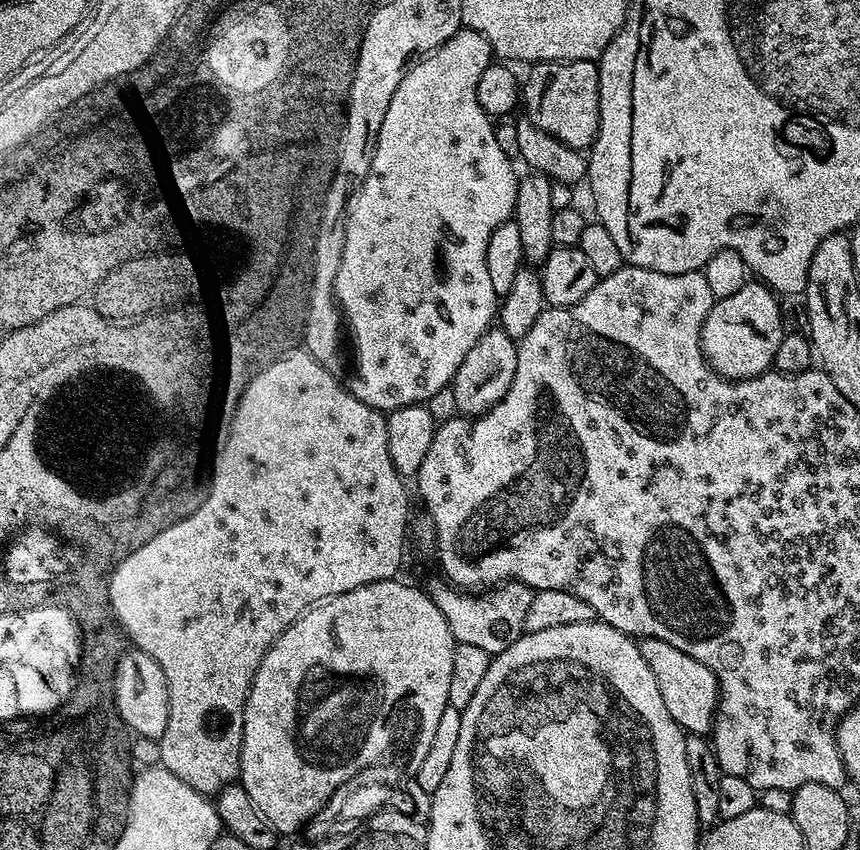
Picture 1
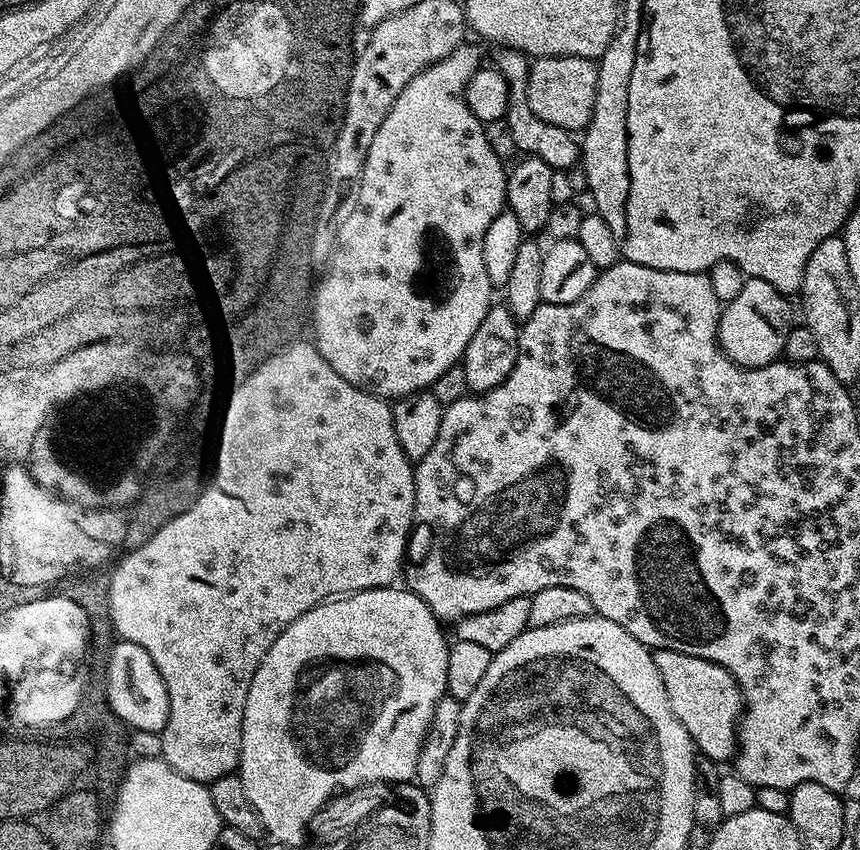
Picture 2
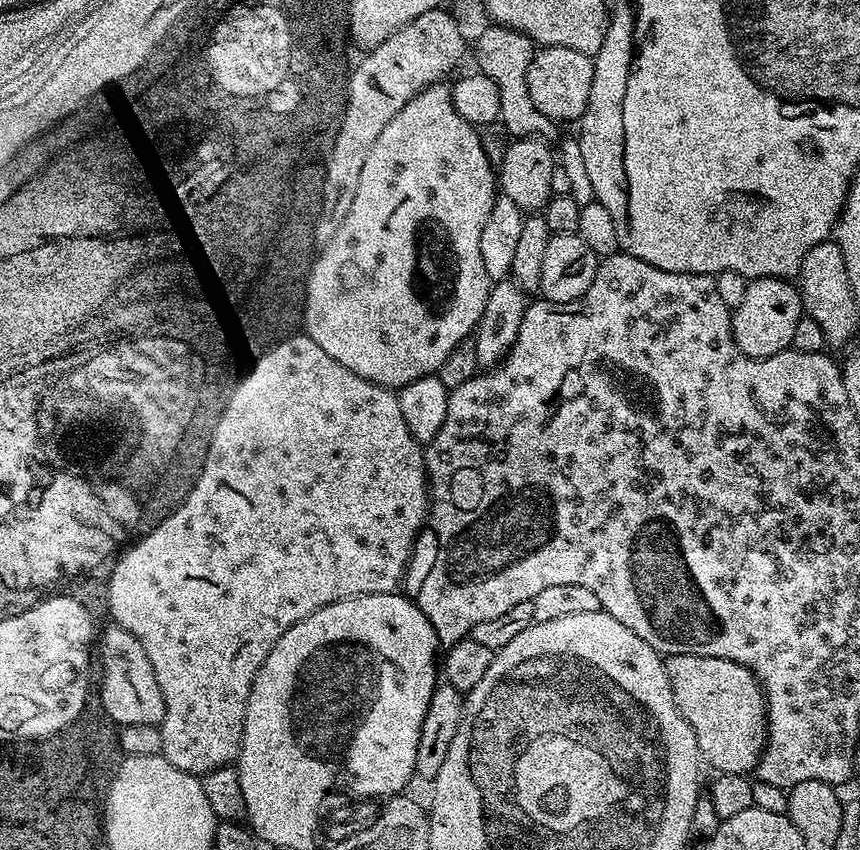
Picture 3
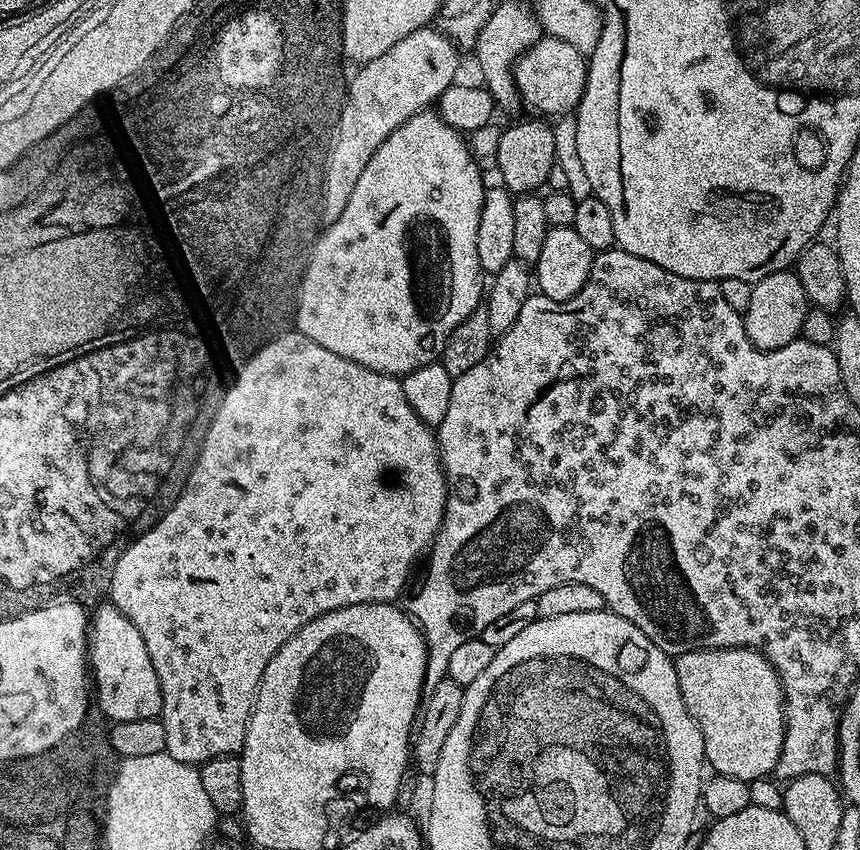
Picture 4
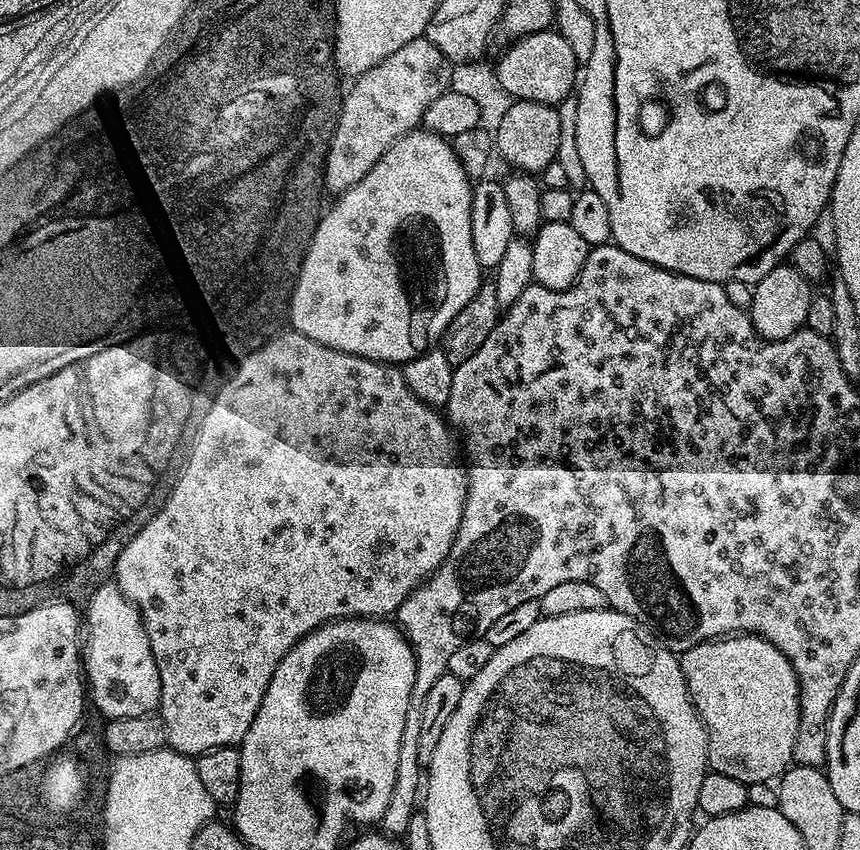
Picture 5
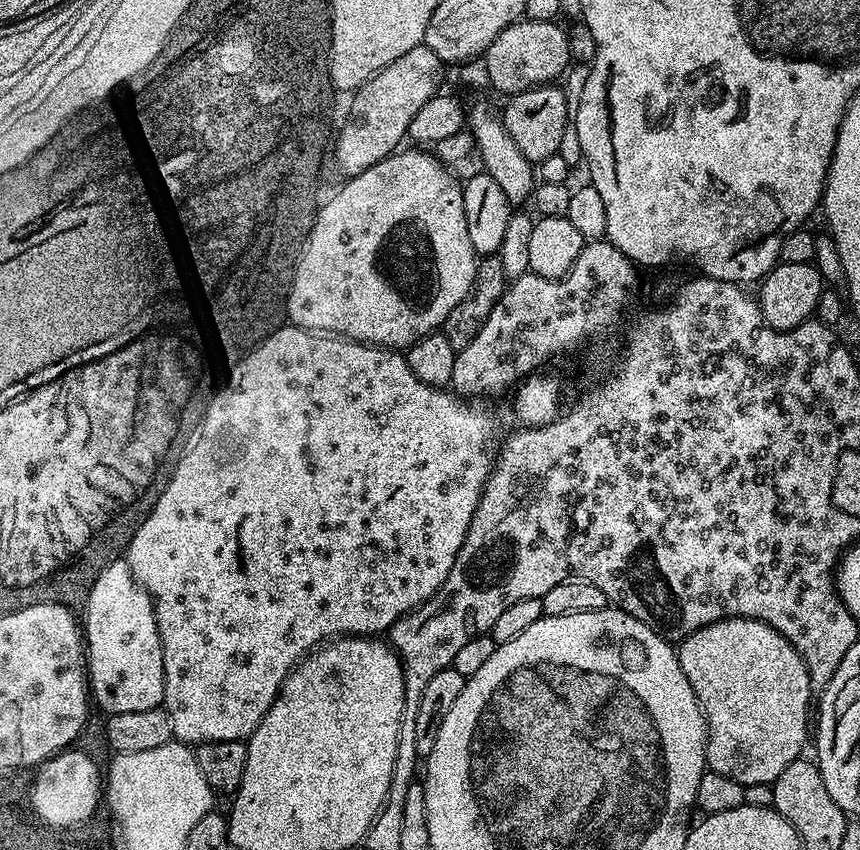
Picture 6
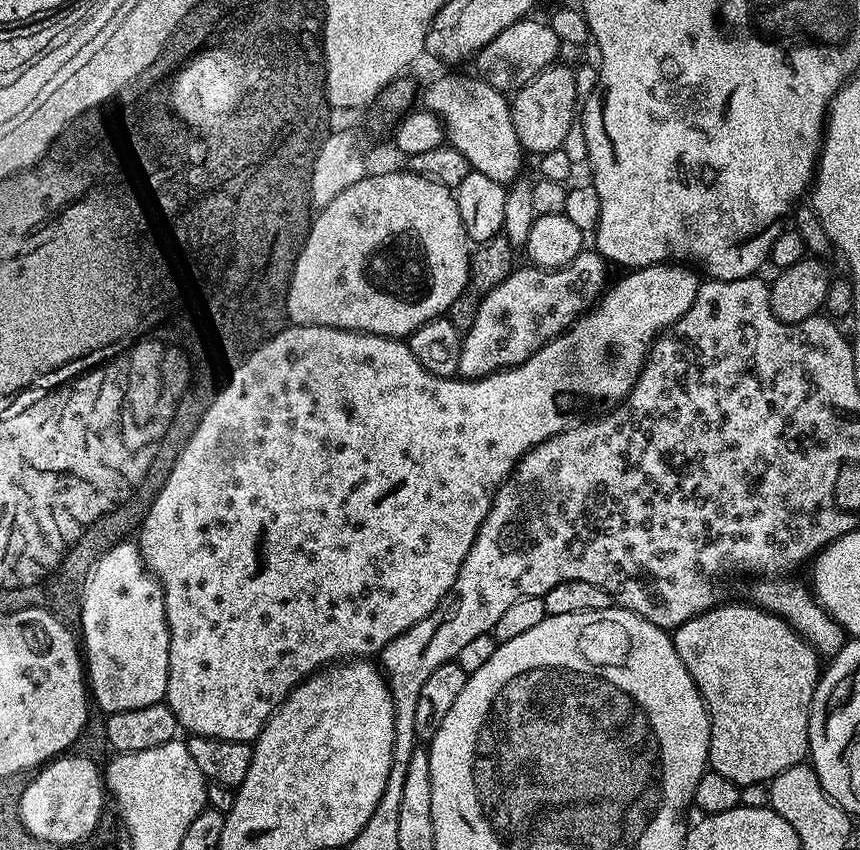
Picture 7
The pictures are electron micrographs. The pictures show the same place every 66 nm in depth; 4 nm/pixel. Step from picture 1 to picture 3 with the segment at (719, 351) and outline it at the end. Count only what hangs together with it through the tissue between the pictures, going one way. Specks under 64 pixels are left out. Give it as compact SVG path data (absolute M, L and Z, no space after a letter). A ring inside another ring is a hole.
M763 276L757 280L749 279L744 288L740 305L732 312L732 337L742 354L761 360L792 348L794 326L798 326L802 315L800 290L787 279L779 280L773 276Z

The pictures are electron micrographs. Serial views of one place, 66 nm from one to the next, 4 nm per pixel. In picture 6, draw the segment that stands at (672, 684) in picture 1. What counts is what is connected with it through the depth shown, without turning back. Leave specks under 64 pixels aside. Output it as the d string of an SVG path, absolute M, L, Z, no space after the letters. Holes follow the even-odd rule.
M729 616L679 641L678 655L682 674L690 682L708 724L708 745L704 751L707 767L742 785L772 785L790 766L801 759L804 743L810 740L810 713L814 708L814 689L806 662L778 630L760 620Z

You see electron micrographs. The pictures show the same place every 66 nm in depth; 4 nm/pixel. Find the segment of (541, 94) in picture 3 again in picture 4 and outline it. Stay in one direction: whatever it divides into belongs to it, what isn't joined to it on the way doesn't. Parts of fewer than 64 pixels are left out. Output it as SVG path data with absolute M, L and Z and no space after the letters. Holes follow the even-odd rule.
M553 36L536 41L516 61L516 88L525 105L545 112L551 118L575 113L583 96L588 76L585 53L579 52L570 42L562 42Z

